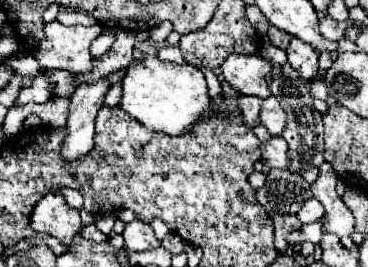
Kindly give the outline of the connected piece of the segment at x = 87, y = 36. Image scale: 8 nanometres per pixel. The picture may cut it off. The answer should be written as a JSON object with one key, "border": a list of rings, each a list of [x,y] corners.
{"border":[[[51,21],[45,25],[45,39],[33,49],[33,57],[41,69],[65,69],[69,73],[91,71],[89,45],[101,35],[101,25],[61,25]]]}

